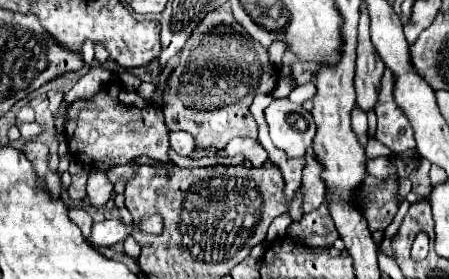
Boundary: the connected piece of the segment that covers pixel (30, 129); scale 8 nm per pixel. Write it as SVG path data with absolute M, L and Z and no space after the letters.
M16 120L16 126L18 126L18 130L20 130L20 134L22 134L24 140L32 140L32 138L36 138L36 136L44 130L44 128L42 128L40 124L36 124L36 122L24 124L24 122L18 122L18 120Z

